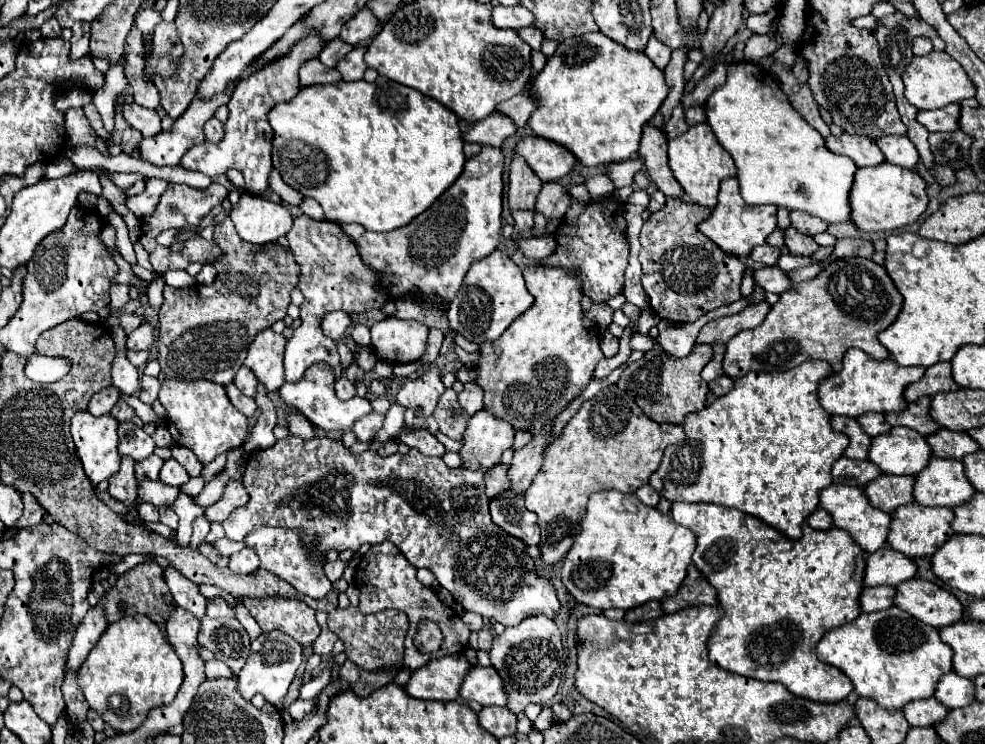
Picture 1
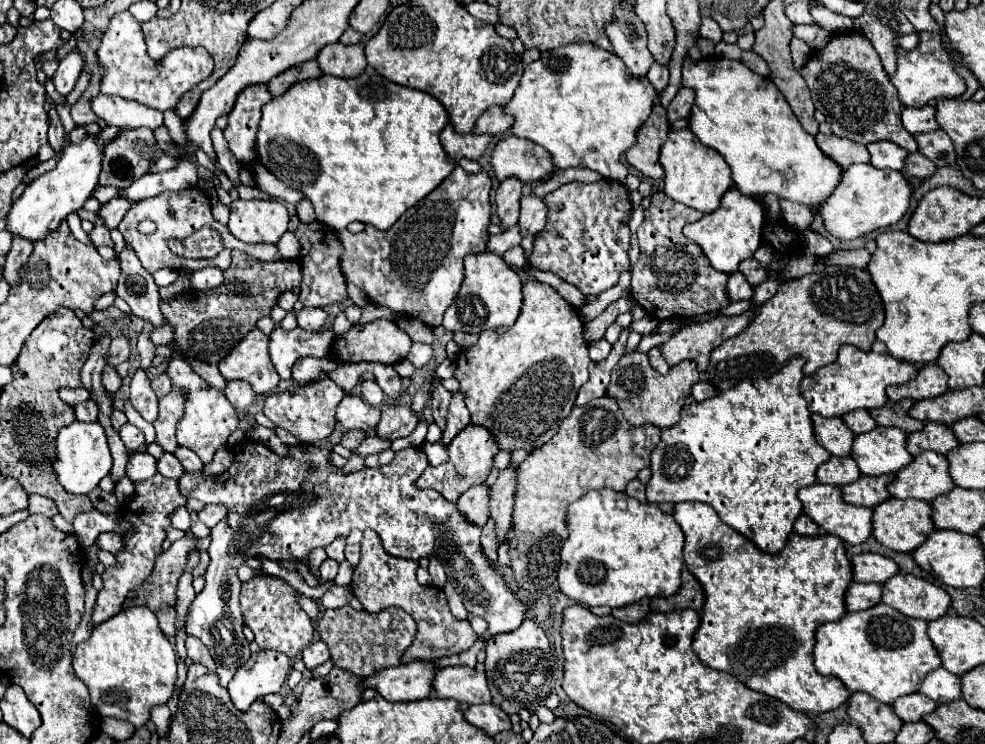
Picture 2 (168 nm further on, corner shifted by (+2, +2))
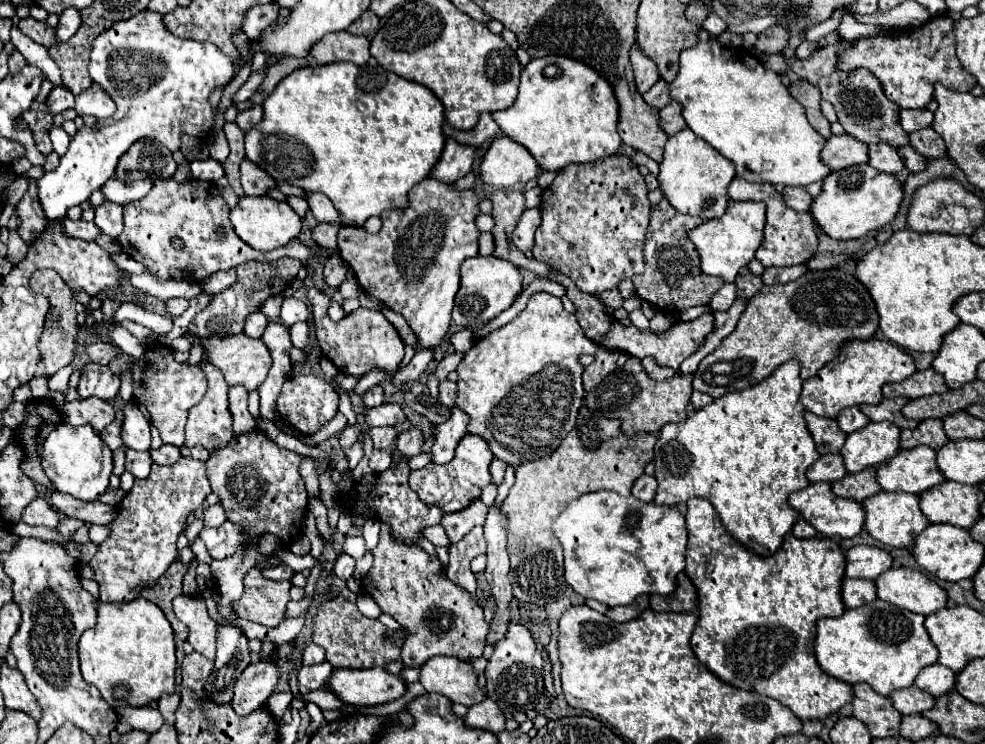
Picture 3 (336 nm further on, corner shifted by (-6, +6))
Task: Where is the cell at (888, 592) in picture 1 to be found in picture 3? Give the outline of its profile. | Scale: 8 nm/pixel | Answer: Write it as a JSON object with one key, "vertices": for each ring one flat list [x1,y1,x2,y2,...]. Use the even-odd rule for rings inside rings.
{"vertices":[[850,580,842,582,842,600,848,608,858,608,876,600,876,584,872,580]]}

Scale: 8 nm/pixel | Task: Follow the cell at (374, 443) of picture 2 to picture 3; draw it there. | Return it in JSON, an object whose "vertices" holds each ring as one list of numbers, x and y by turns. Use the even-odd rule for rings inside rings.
{"vertices":[[356,442,354,446,346,448,344,454,348,456,348,466,350,466,350,468,356,468,356,464,364,458,364,444,362,444,362,442]]}

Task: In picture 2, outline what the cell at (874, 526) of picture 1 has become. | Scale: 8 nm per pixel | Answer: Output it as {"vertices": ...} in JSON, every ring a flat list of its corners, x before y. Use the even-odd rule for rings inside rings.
{"vertices":[[812,484,798,490,804,514,810,516,820,528,824,528,828,534,838,536,846,544,862,544,872,534,872,510,864,506,846,504,842,500,838,486,826,486,826,484]]}

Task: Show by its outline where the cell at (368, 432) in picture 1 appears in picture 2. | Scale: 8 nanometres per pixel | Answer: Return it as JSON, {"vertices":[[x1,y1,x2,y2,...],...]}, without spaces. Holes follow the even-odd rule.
{"vertices":[[348,430,344,436,342,436,342,440,340,440,340,444,344,446,344,448,348,448,348,450,354,450,362,440,364,440,364,432,362,430]]}

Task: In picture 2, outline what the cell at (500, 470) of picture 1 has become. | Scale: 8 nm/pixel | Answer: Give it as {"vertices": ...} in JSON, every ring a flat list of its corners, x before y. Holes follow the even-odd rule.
{"vertices":[[472,486,472,490,464,492,458,502,456,502,456,510,460,510,460,514,464,514,464,518,468,518,468,522,472,522,474,526,484,526,488,520,488,488,486,486]]}

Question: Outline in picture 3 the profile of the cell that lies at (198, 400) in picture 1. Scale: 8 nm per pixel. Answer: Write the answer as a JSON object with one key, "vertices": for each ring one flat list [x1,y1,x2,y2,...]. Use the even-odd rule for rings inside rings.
{"vertices":[[200,362,200,368,202,372,206,374,208,378,208,392,206,396,196,404,192,406,190,414,188,414,188,422,186,422,186,446,204,446,208,452,214,452,218,448,224,448,234,432,232,432,232,414,228,410,228,384,224,380,224,376,220,374,220,370,216,366,212,366,210,362]]}

